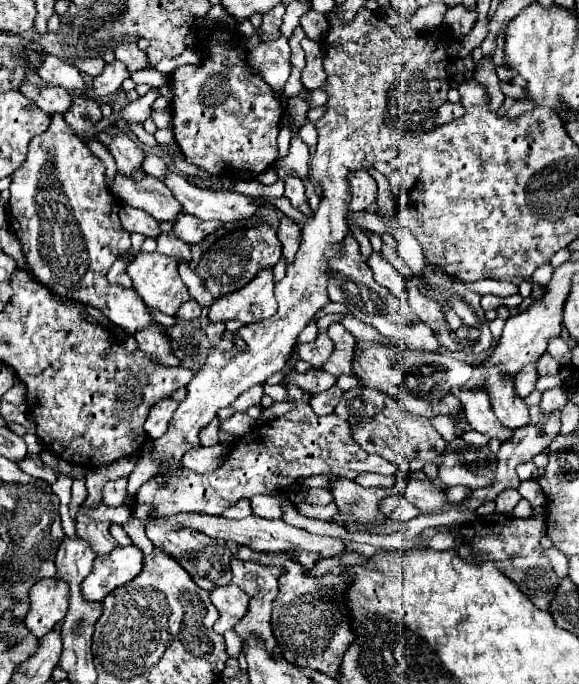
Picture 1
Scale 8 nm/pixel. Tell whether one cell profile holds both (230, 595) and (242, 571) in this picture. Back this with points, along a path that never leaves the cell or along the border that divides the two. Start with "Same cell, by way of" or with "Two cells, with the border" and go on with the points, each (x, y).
Two cells, with the border (232, 583), (236, 584), (250, 597), (248, 612), (242, 620), (237, 622), (234, 630)

